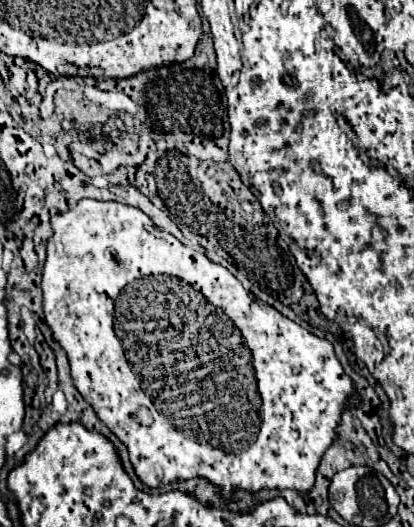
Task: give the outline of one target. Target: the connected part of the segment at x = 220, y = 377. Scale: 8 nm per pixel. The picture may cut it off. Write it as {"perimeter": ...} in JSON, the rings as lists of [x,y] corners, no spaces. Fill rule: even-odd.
{"perimeter":[[[83,198],[77,202],[77,208],[53,214],[51,230],[53,236],[47,242],[41,284],[45,322],[51,328],[53,340],[67,354],[75,388],[91,404],[99,420],[127,446],[139,480],[149,488],[159,488],[185,480],[187,476],[199,476],[217,486],[225,502],[233,498],[237,488],[243,492],[289,488],[305,498],[315,484],[315,472],[323,454],[337,438],[337,426],[347,400],[353,400],[353,406],[361,406],[357,388],[335,356],[333,344],[325,338],[317,338],[307,328],[257,300],[227,268],[211,262],[203,252],[187,248],[173,234],[157,228],[141,208],[113,200],[101,202]],[[211,400],[217,404],[215,410],[205,406],[205,402],[211,404]],[[139,408],[151,412],[151,426],[137,420]],[[161,416],[183,432],[173,432],[175,428],[163,424]],[[181,434],[185,434],[187,442],[191,438],[203,446],[181,446]]]}

